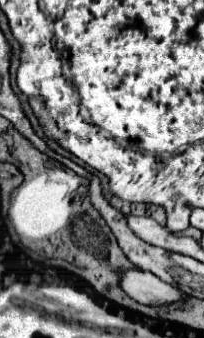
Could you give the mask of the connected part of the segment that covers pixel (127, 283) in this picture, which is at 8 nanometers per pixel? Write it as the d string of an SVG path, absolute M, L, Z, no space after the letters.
M127 271L121 279L121 287L125 293L141 305L169 305L181 303L187 299L177 287L163 283L159 277L151 275L149 271Z

